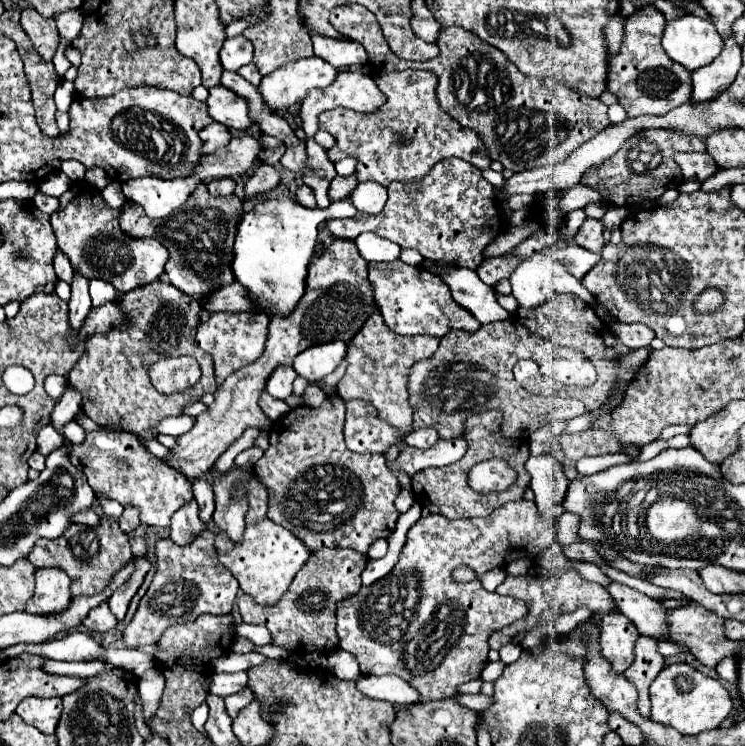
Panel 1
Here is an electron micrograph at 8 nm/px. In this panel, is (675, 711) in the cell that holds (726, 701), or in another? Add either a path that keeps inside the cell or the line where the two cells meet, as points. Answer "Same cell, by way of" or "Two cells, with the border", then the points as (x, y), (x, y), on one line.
Same cell, by way of (700, 704)

